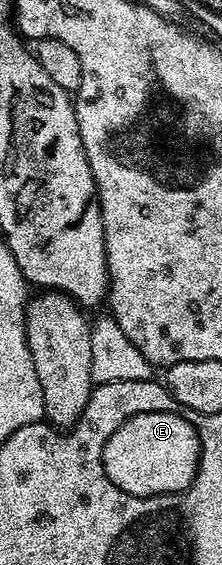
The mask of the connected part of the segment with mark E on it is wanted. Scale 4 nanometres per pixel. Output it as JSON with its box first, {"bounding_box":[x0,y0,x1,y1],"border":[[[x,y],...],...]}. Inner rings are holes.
{"bounding_box":[104,404,204,502],"border":[[[182,404],[176,408],[154,408],[154,410],[138,410],[130,412],[122,418],[116,428],[104,440],[104,470],[110,486],[122,492],[128,498],[140,502],[156,502],[160,492],[184,488],[190,484],[198,484],[198,472],[204,472],[204,436],[202,436],[202,412],[186,412]]]}

